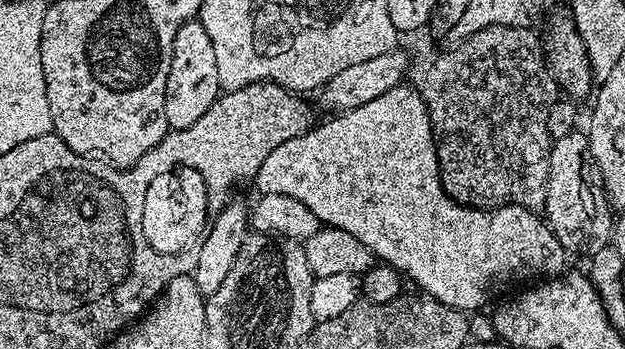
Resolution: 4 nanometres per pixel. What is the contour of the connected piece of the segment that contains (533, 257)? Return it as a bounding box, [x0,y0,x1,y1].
[254,85,566,313]

